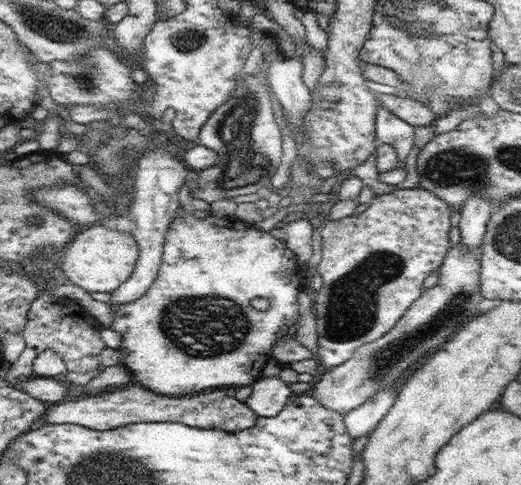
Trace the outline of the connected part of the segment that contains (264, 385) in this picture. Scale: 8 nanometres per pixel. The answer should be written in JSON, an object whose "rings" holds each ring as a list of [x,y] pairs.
{"rings":[[[264,376],[254,382],[252,393],[246,400],[248,407],[262,417],[276,417],[292,395],[289,384],[279,376]]]}

